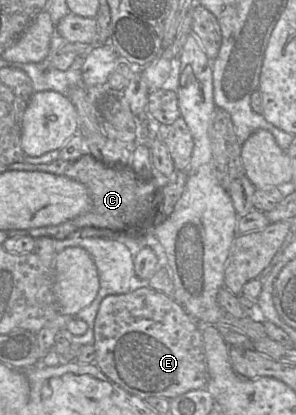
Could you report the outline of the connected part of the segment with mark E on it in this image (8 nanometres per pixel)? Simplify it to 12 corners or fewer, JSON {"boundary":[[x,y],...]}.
{"boundary":[[148,286],[105,297],[94,364],[142,399],[203,389],[202,328]]}

